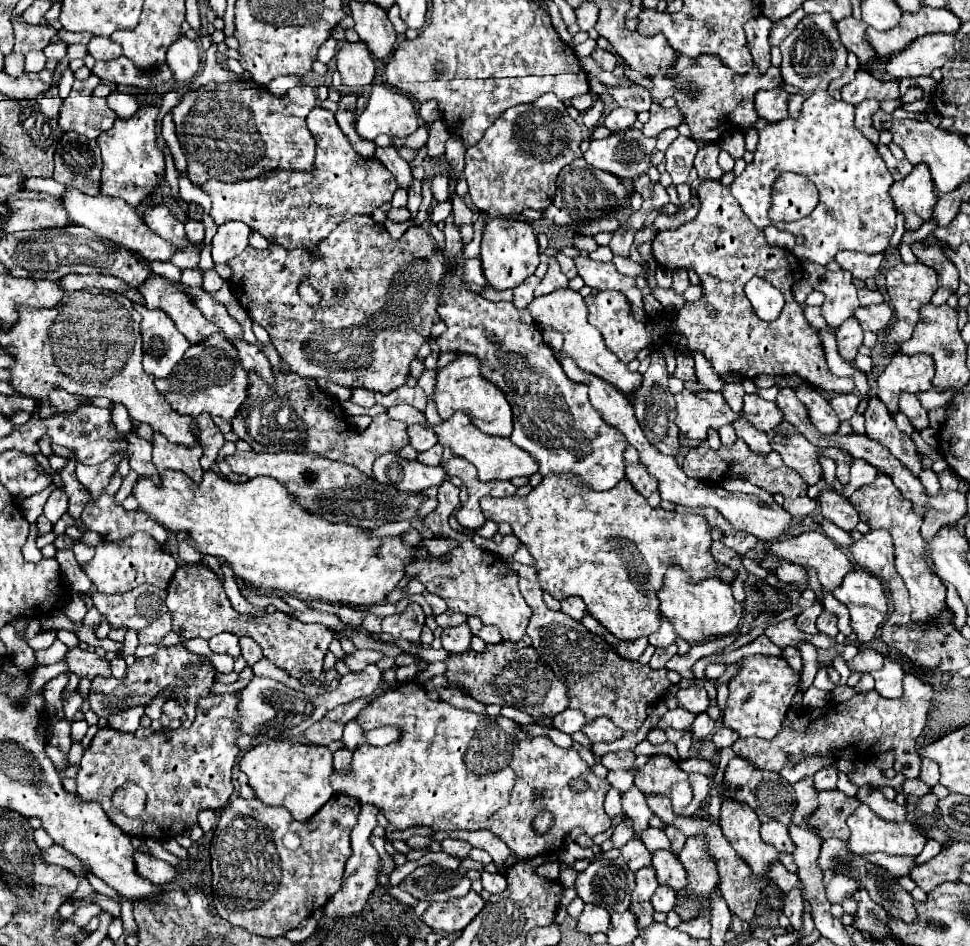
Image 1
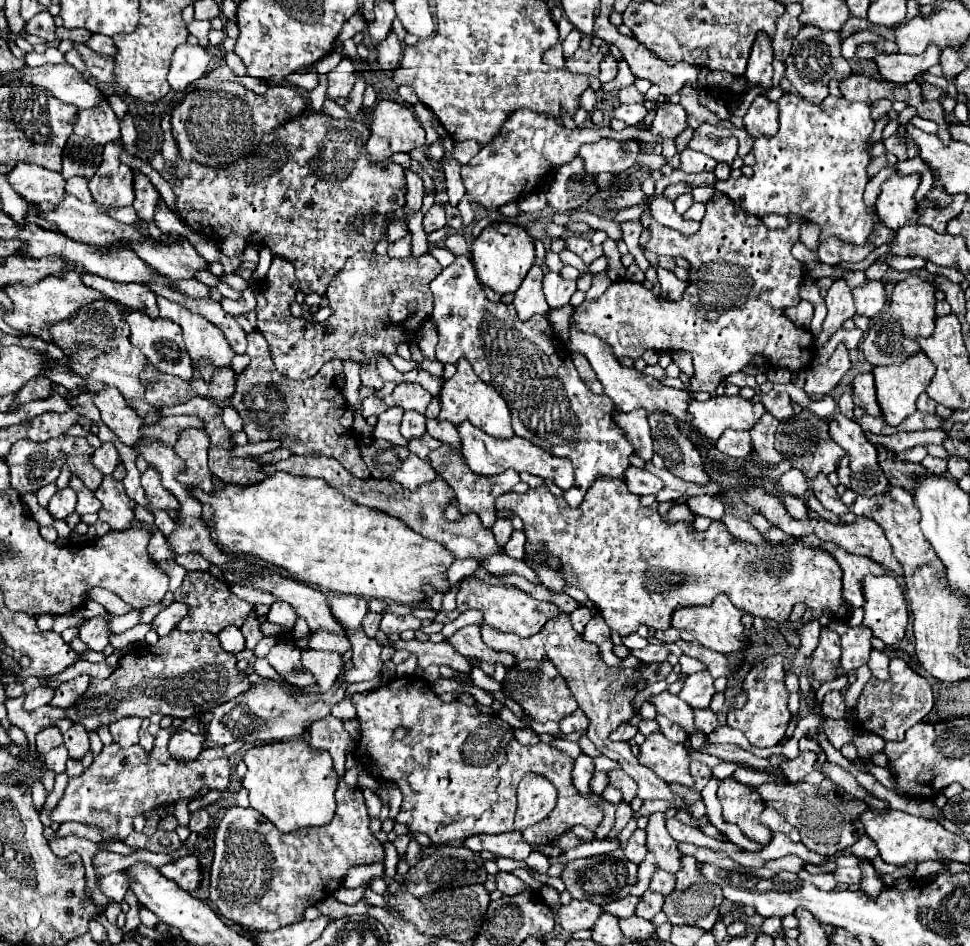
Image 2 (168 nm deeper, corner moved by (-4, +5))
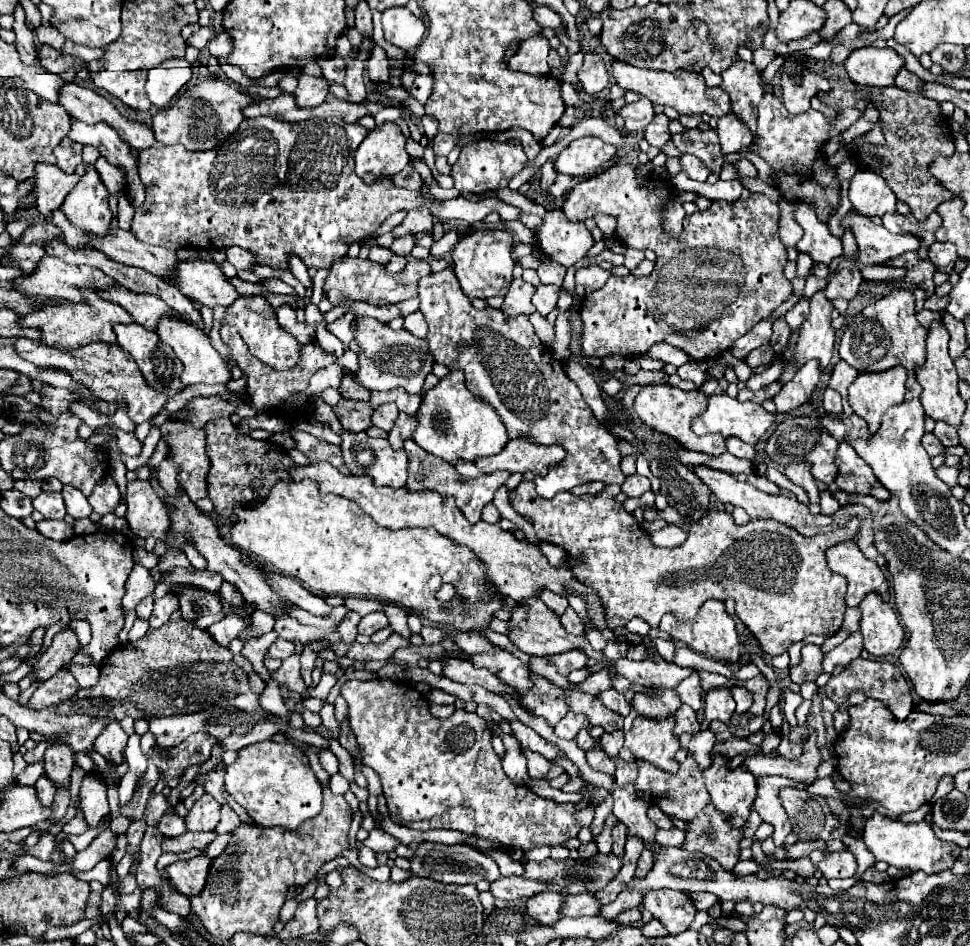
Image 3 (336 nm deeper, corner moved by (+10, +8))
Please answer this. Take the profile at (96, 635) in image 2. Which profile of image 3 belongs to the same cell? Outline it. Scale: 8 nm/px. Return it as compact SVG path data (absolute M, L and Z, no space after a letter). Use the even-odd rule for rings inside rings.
M71 627L59 631L53 637L47 651L41 655L41 659L33 665L33 669L37 669L37 679L45 681L45 679L53 677L57 673L57 669L65 667L75 657L79 647L81 647L81 643Z

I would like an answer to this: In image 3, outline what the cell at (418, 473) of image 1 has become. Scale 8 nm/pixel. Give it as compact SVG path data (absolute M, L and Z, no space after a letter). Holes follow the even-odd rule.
M345 431L341 439L343 459L353 475L371 475L377 485L407 485L409 459L405 451L395 451L387 439L373 439L365 431Z

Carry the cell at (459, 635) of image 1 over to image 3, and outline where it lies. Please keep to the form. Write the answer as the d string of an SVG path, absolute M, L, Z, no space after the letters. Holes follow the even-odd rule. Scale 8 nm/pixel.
M491 649L491 651L483 651L483 653L473 653L471 663L477 667L489 669L493 675L497 675L503 683L511 685L513 689L529 689L527 665L507 651Z

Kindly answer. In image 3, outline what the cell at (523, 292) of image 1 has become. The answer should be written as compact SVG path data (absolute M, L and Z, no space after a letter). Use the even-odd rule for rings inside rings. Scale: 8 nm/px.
M521 277L513 279L509 293L505 295L505 303L503 303L503 313L507 317L517 317L517 315L531 315L535 313L531 297L533 297L535 287L529 285L527 281L523 281Z

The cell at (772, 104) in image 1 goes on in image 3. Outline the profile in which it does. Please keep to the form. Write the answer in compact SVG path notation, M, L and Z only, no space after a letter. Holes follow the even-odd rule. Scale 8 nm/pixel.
M727 113L725 117L719 119L717 133L719 133L723 153L735 153L741 147L753 143L753 133L735 113Z

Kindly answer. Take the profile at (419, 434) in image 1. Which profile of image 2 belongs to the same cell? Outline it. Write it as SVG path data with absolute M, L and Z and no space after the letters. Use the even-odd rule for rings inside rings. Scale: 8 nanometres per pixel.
M405 412L401 420L401 434L407 440L425 434L425 416L419 412Z

